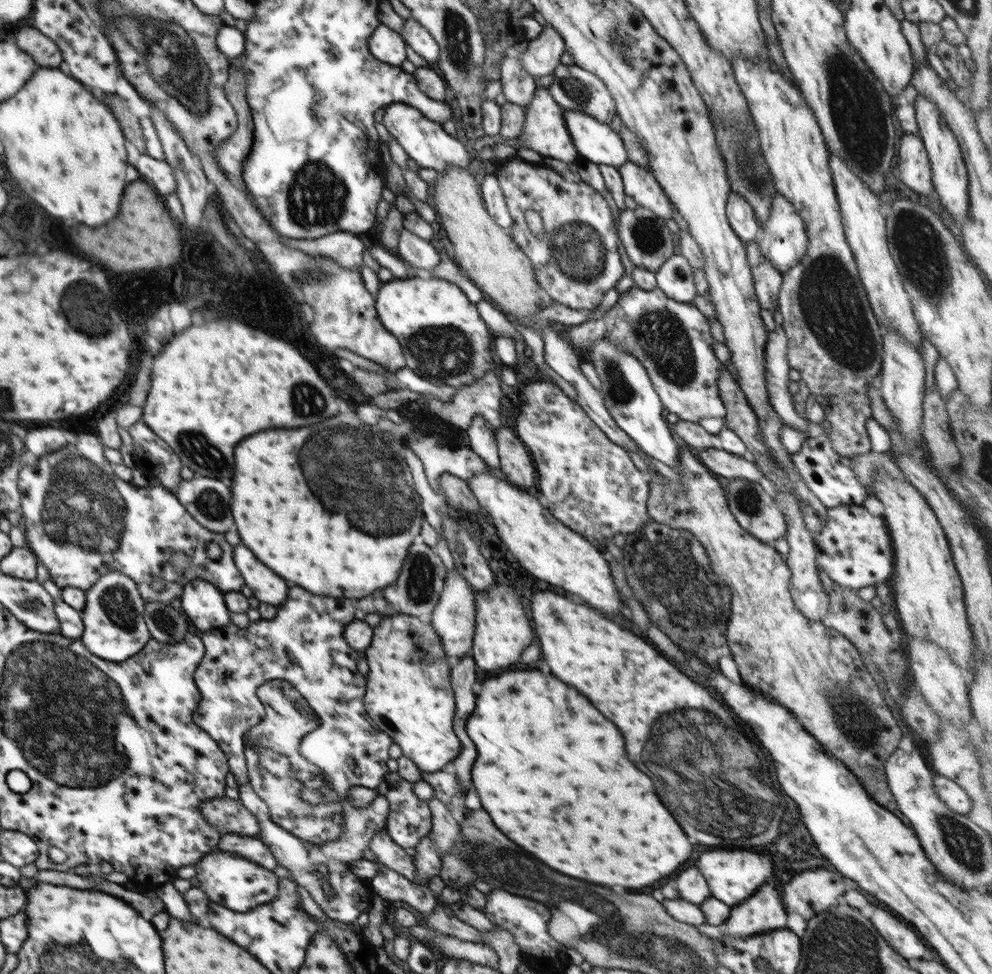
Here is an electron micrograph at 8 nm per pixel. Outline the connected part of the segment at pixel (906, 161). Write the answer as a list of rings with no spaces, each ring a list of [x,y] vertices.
[[[904,134],[898,139],[898,172],[900,180],[924,196],[932,194],[935,188],[931,179],[932,169],[924,143],[919,135]]]

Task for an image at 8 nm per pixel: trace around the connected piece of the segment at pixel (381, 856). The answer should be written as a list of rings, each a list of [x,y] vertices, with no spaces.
[[[384,828],[381,831],[375,832],[369,844],[370,850],[374,852],[378,863],[399,872],[408,880],[417,880],[415,864],[404,849],[396,844]]]

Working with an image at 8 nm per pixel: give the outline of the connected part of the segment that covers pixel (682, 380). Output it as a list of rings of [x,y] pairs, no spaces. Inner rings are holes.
[[[633,286],[620,294],[616,304],[607,310],[604,317],[597,320],[589,319],[578,325],[568,325],[565,332],[570,338],[569,343],[583,360],[588,360],[588,354],[584,356],[584,351],[589,350],[595,340],[601,338],[607,338],[612,344],[623,348],[625,352],[629,352],[632,356],[636,356],[640,364],[646,369],[663,407],[672,414],[676,414],[679,420],[699,424],[712,435],[718,435],[726,427],[725,416],[727,412],[717,385],[723,363],[718,361],[712,349],[712,344],[716,340],[711,335],[709,319],[696,308],[693,302],[683,303],[672,300],[658,287],[652,290],[644,290]]]

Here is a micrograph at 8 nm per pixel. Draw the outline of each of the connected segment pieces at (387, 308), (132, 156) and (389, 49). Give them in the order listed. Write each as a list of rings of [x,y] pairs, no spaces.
[[[416,274],[408,278],[394,278],[390,282],[381,284],[379,291],[374,296],[377,315],[381,323],[402,345],[406,367],[414,370],[420,378],[424,378],[436,386],[446,385],[460,389],[474,384],[489,372],[499,373],[501,366],[499,365],[497,368],[495,357],[491,353],[492,332],[480,317],[476,305],[468,300],[457,284]]]
[[[126,144],[128,162],[144,176],[144,180],[156,188],[160,194],[172,194],[177,190],[177,180],[173,168],[166,160],[156,160],[146,153],[141,153],[132,144]]]
[[[380,23],[368,40],[370,52],[383,63],[400,67],[407,59],[407,46],[398,32]]]

